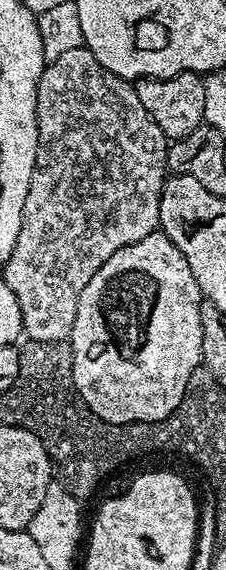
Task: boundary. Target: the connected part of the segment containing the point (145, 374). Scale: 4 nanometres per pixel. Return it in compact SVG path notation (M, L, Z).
M162 231L150 232L145 238L117 250L89 278L89 286L81 290L77 318L69 337L71 383L89 410L114 424L155 424L173 414L203 358L201 306L204 299L193 270L189 270L189 262L185 262L185 254Z

